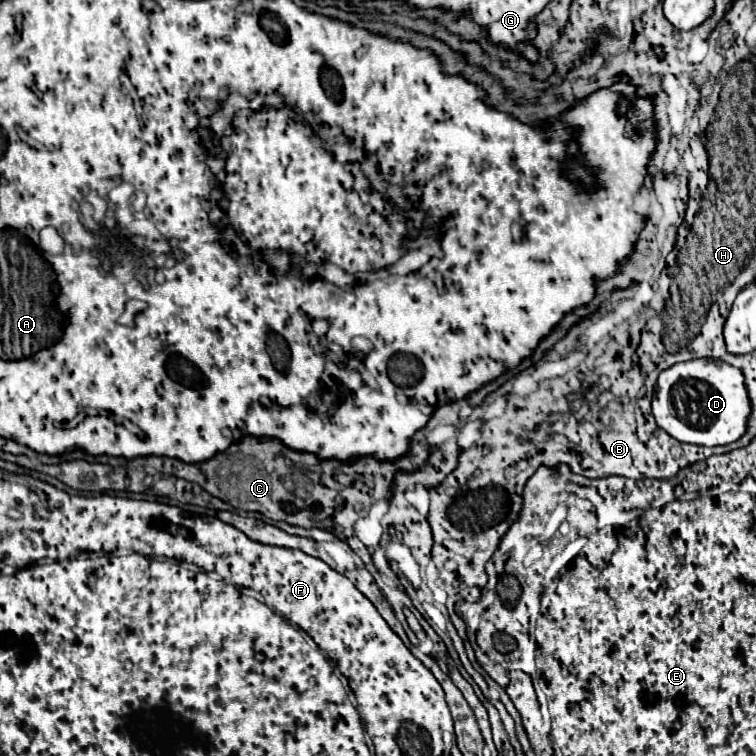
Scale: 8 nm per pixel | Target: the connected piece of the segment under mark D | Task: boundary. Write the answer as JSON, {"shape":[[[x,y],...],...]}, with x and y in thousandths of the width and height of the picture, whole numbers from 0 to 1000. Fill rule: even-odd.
{"shape":[[[915,475],[892,480],[870,496],[862,525],[862,549],[868,562],[899,586],[960,589],[979,581],[989,557],[989,520],[984,499],[974,485],[944,475]]]}

